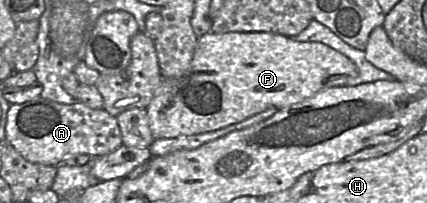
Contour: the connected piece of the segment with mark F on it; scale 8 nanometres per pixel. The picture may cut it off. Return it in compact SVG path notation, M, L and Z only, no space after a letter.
M208 32L197 38L189 70L176 78L162 77L147 109L153 137L174 138L221 129L241 122L269 107L278 110L299 103L332 87L347 86L358 74L356 65L344 54L321 42L296 41L271 32Z

